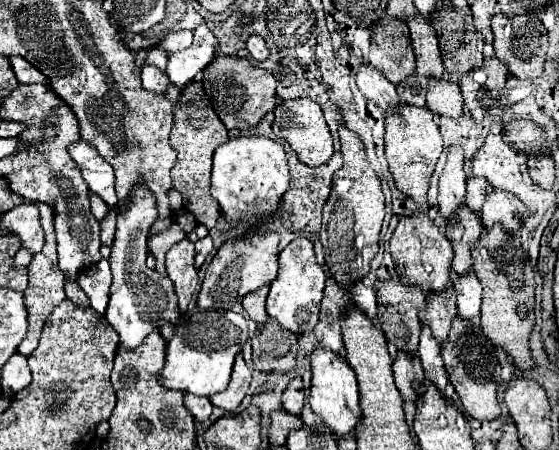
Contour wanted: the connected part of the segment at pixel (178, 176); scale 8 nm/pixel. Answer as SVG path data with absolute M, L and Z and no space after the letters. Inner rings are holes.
M190 81L180 91L180 99L174 105L174 123L170 131L170 145L178 153L178 161L172 167L172 185L176 191L180 191L184 199L184 209L190 211L198 223L206 225L208 229L214 227L216 219L220 217L220 207L210 197L210 167L212 167L212 155L214 151L228 141L228 131L214 113L210 99L204 93L204 87L200 81Z

